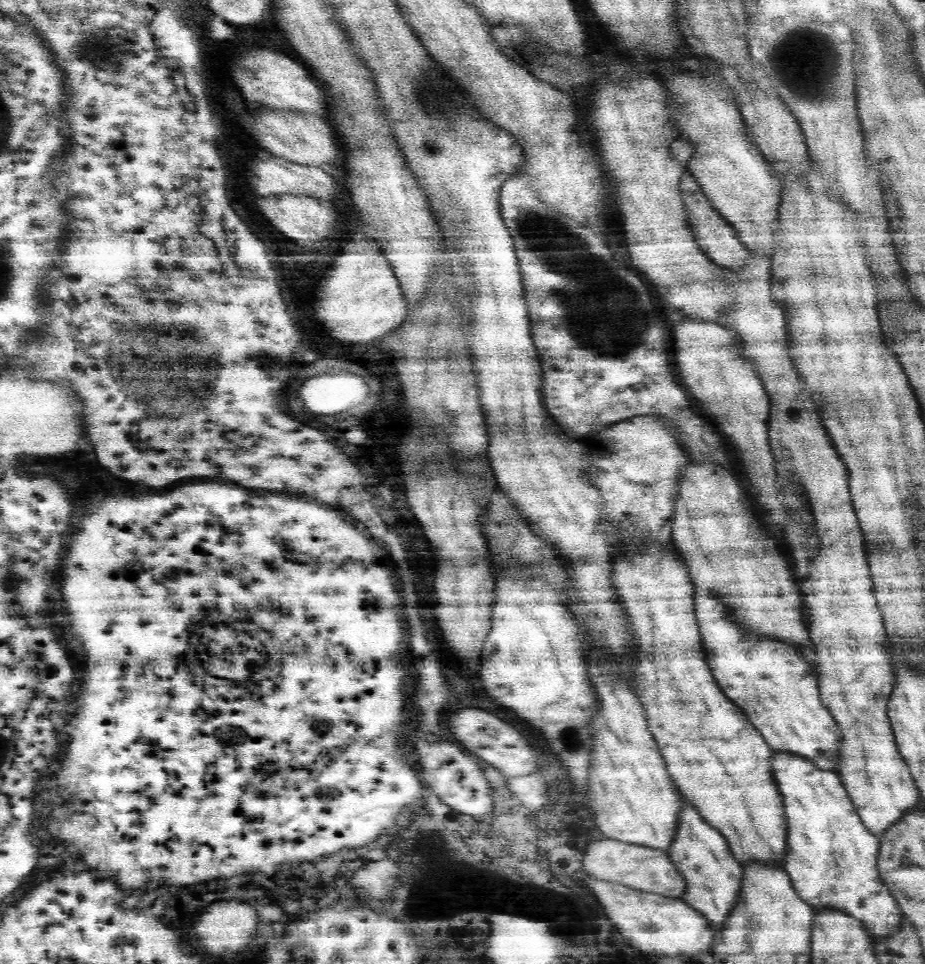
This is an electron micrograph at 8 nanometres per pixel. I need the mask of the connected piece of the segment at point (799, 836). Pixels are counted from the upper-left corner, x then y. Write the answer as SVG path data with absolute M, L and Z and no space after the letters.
M774 753L774 774L778 774L778 786L782 786L781 795L785 803L786 822L789 825L788 856L786 856L787 862L785 863L784 872L789 874L790 880L799 897L803 901L806 901L806 904L810 905L810 908L815 910L815 912L822 912L822 910L828 910L828 908L832 908L832 910L836 910L836 908L838 910L844 910L848 916L858 920L859 924L862 922L862 926L866 926L866 930L870 930L876 936L886 936L890 932L896 932L898 926L900 926L900 922L904 922L904 920L902 920L902 912L898 908L900 905L896 904L897 899L888 890L888 887L884 884L885 881L883 879L880 880L880 871L877 869L877 858L879 857L881 848L880 839L875 834L870 833L868 827L862 822L852 799L849 797L849 792L846 791L844 784L842 784L838 772L829 772L815 768L810 761L802 757L796 757L786 753Z

